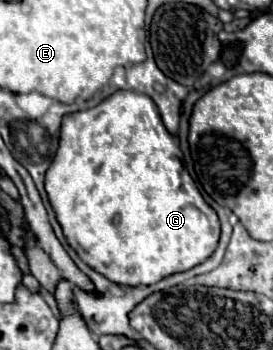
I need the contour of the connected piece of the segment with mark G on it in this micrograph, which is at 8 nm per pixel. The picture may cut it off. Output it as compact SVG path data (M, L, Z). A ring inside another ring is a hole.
M115 91L111 97L107 97L107 101L99 103L93 109L85 109L85 111L77 111L71 113L67 117L63 117L61 123L61 137L59 137L59 149L55 155L55 161L51 163L51 169L47 171L47 181L45 181L45 189L51 201L51 207L57 215L59 225L63 227L63 233L69 241L69 245L79 253L79 257L97 273L103 273L109 281L115 281L117 285L129 285L129 287L137 287L137 285L153 285L157 281L161 281L163 277L187 271L199 263L203 263L213 251L215 245L219 241L219 217L213 211L213 207L201 197L195 181L191 179L191 175L187 171L183 171L183 163L181 160L183 154L179 149L179 141L175 135L171 135L163 121L161 115L153 103L151 97L143 95L143 93L135 93L135 91ZM119 215L121 221L119 225L113 225L113 217Z

